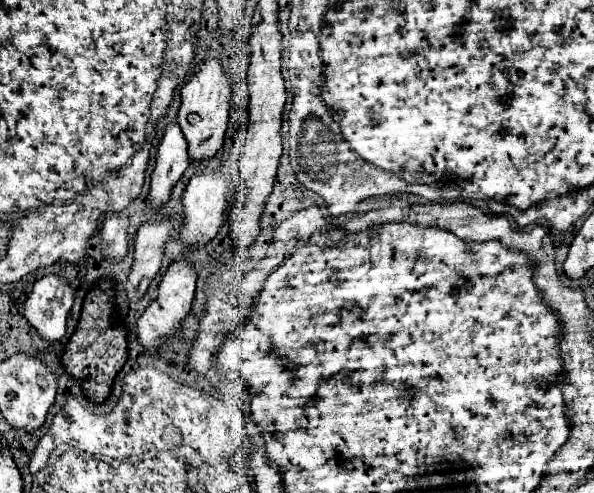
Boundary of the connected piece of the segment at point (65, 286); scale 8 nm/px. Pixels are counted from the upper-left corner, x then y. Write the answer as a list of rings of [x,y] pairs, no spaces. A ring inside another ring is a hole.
[[[48,274],[34,284],[24,304],[24,316],[42,338],[60,340],[66,332],[66,318],[72,304],[74,290],[70,284],[58,274]]]

